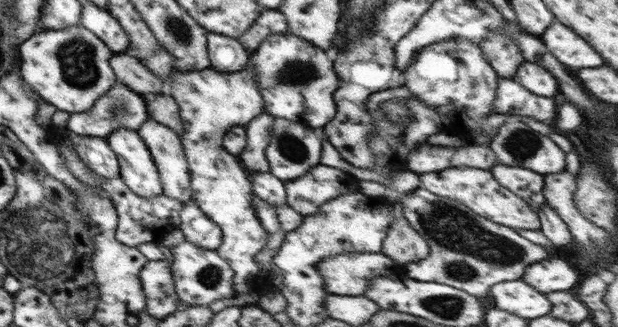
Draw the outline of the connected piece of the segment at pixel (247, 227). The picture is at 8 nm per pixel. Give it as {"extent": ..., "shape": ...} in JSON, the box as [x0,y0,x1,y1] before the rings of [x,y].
{"extent":[167,50,268,296],"shape":[[[253,50],[249,53],[248,64],[242,71],[222,73],[207,68],[180,72],[176,73],[167,87],[168,94],[179,104],[183,125],[180,138],[191,175],[191,199],[223,231],[223,240],[217,252],[235,271],[234,296],[252,288],[254,279],[260,275],[255,255],[268,239],[267,231],[254,210],[254,191],[248,172],[240,165],[237,156],[230,155],[223,146],[224,136],[231,127],[244,126],[265,112],[265,103],[257,86]]]}

